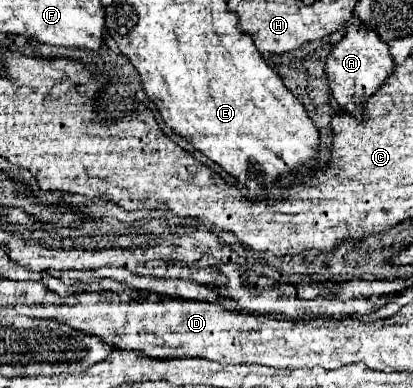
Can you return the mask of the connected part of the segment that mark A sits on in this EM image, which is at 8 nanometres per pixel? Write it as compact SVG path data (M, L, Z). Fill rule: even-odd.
M350 23L346 35L332 47L324 71L336 103L352 117L362 119L362 101L376 93L384 79L390 77L390 73L394 71L394 61L388 51L388 45L380 39L376 31L370 31L370 27L362 27L362 23Z

